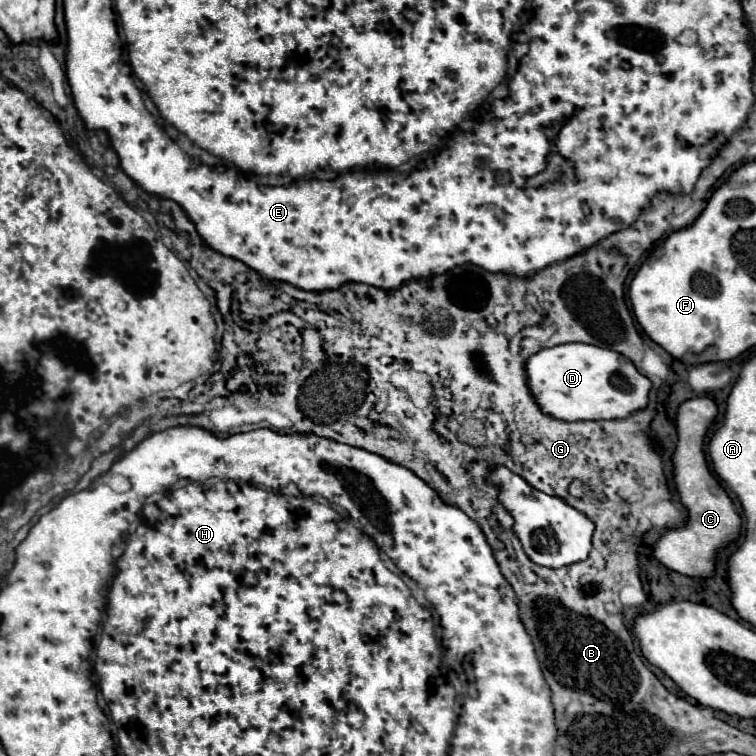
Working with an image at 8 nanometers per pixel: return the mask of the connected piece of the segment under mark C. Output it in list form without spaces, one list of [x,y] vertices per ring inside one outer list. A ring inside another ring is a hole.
[[[706,396],[690,398],[678,406],[678,416],[676,416],[678,444],[672,454],[672,466],[674,466],[676,492],[680,496],[682,506],[688,510],[688,522],[682,528],[666,530],[652,546],[654,556],[666,568],[686,576],[700,576],[700,578],[712,576],[714,554],[720,548],[724,548],[728,542],[736,540],[740,532],[740,516],[734,510],[734,504],[728,498],[728,494],[722,490],[722,486],[718,486],[718,480],[710,474],[702,452],[704,436],[716,414],[718,414],[716,404]]]

